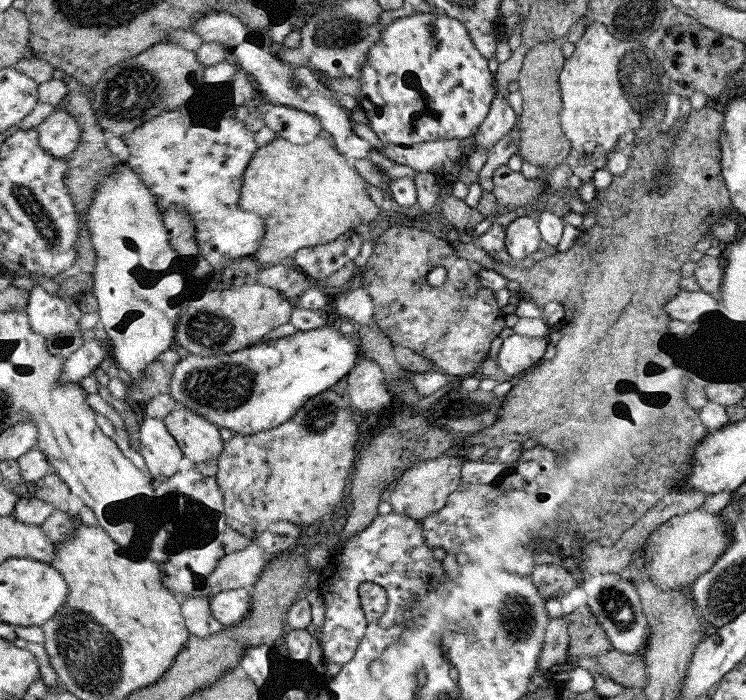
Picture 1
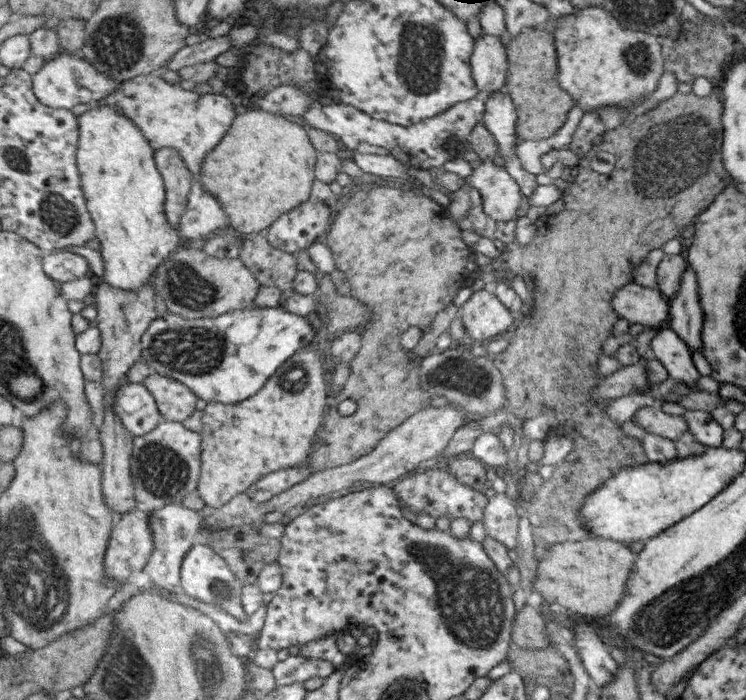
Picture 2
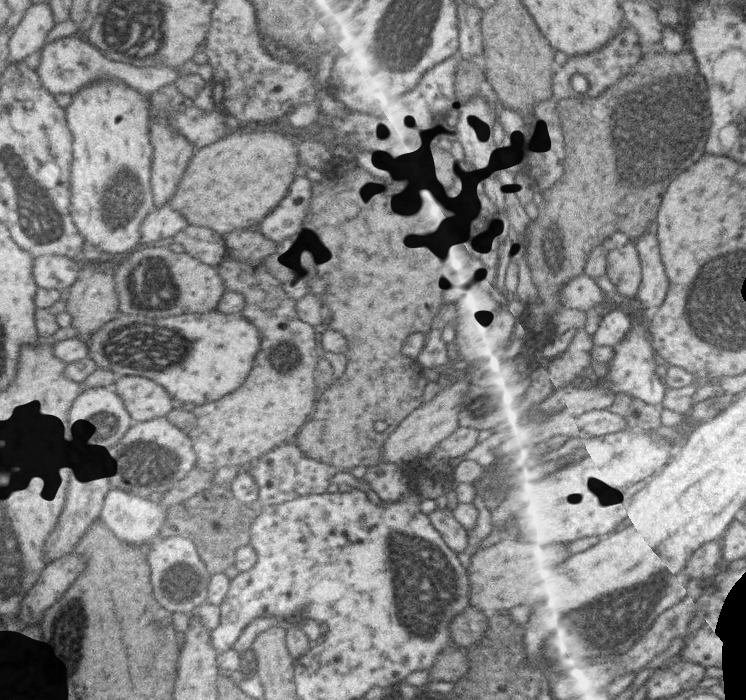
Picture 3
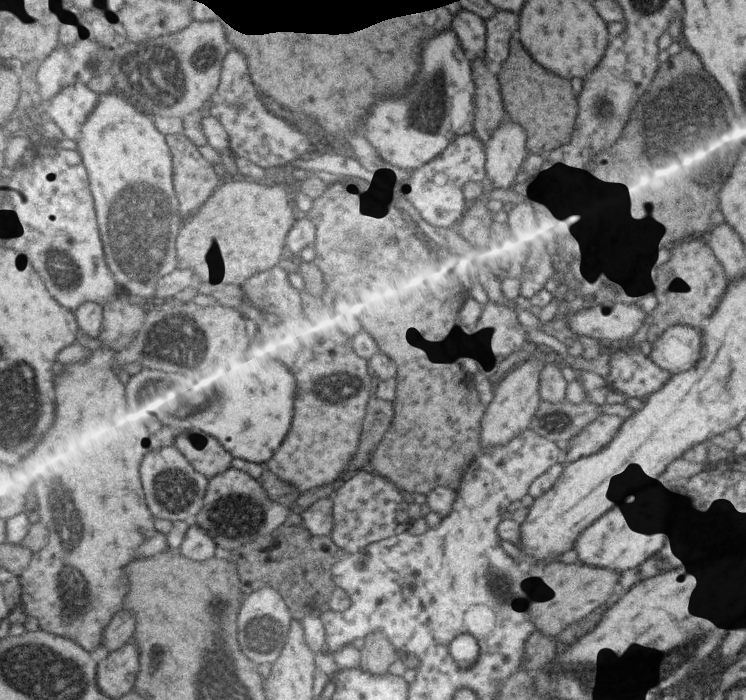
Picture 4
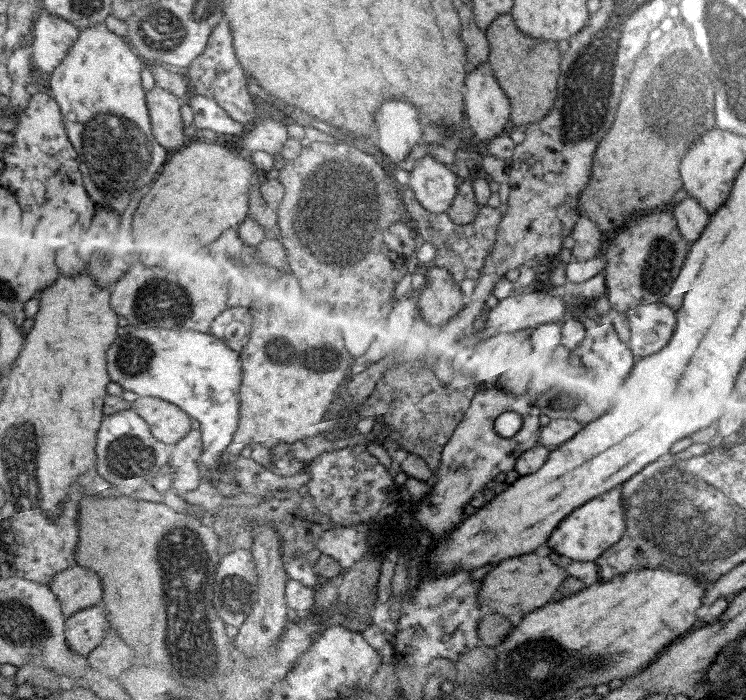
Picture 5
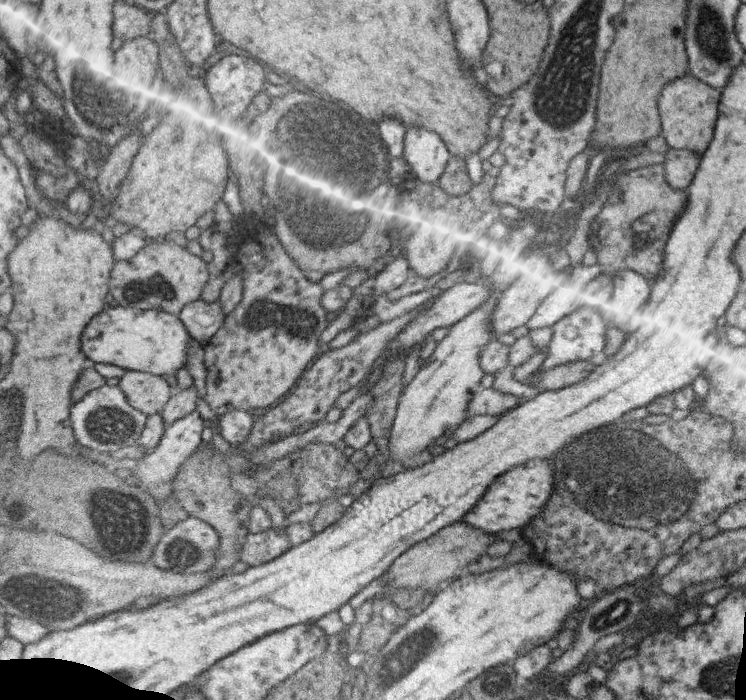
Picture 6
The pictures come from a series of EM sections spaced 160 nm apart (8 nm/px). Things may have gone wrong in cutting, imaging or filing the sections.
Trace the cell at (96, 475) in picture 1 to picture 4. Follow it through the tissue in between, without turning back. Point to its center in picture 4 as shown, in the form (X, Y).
(2, 387)

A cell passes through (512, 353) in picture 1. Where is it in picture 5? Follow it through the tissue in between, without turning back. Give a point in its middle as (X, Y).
(440, 301)

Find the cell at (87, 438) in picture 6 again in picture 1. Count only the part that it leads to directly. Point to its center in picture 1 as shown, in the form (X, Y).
(162, 454)

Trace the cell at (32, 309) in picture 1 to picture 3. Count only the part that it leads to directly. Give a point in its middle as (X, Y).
(55, 273)

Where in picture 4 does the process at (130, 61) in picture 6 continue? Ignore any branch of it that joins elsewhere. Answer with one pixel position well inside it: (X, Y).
(196, 181)

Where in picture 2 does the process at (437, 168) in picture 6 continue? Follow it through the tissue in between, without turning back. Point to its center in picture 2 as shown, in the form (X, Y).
(431, 143)

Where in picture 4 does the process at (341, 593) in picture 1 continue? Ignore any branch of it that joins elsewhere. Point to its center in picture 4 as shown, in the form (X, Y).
(422, 592)

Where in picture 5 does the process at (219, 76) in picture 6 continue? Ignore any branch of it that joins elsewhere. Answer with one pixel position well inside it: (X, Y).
(269, 136)

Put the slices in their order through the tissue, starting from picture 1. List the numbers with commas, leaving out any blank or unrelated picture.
1, 2, 3, 4, 5, 6

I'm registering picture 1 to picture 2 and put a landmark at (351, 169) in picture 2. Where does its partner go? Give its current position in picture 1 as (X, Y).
(381, 202)

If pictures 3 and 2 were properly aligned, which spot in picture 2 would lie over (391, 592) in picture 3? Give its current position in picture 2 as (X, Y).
(434, 591)

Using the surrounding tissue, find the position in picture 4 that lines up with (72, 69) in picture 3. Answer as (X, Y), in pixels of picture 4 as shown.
(86, 128)

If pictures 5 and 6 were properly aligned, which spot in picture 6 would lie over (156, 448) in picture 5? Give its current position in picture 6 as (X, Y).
(138, 416)

